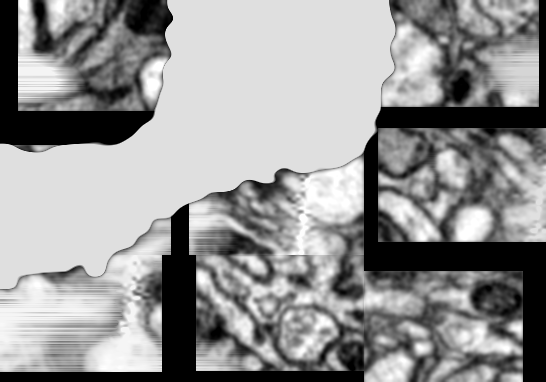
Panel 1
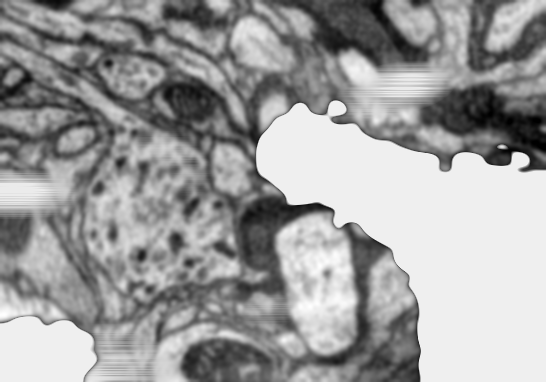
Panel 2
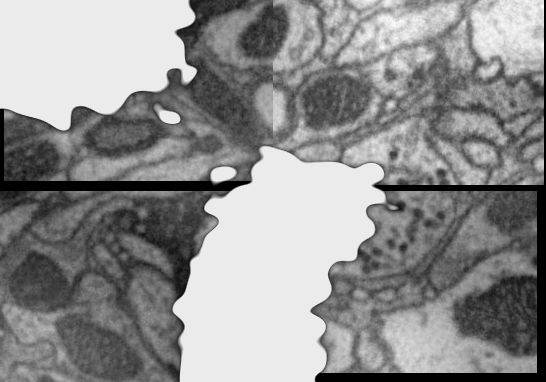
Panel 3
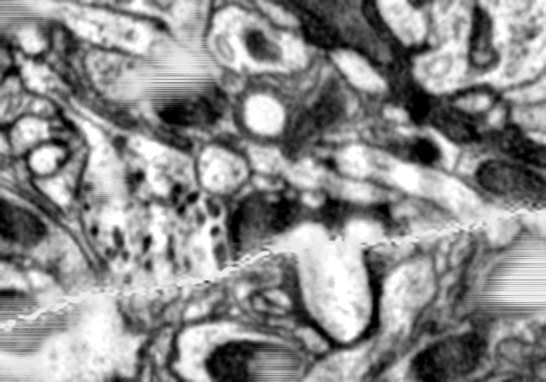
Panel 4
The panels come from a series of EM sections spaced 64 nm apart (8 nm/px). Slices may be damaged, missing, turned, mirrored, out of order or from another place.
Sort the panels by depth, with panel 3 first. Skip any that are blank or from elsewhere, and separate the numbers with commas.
3, 4, 2, 1

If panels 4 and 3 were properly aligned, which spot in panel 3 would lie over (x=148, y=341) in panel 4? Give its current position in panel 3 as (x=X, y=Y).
(x=394, y=336)

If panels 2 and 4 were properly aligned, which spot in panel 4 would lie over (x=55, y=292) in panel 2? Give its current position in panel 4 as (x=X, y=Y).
(x=57, y=271)

